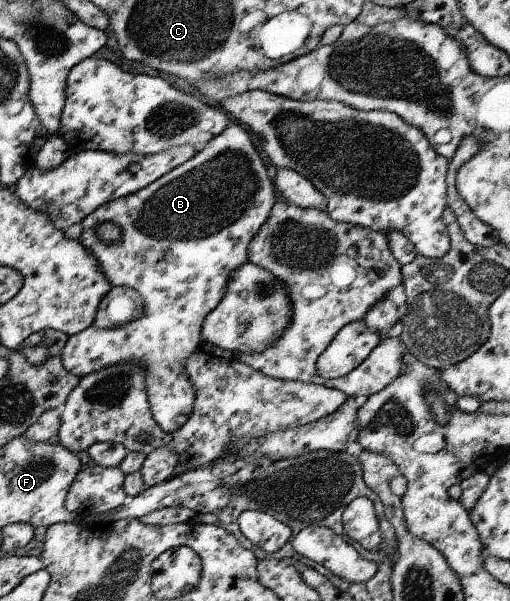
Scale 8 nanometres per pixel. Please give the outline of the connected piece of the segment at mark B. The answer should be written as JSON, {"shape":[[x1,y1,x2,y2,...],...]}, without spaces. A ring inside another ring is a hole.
{"shape":[[231,121,219,135,211,138,202,148,198,147,197,153,191,156,185,163,174,167,170,172,164,173,161,177,158,177,155,181,152,181,149,185,137,190,135,193,112,199,111,201,100,205,95,211,86,215,80,221,82,230,77,239,79,240,79,243,82,243,83,247,87,248,88,252,91,252,95,256,95,259,102,269,103,275,108,279,111,287,125,286,135,290,140,295,143,302,143,313,139,319,136,319,131,323,126,323,124,326,118,328,101,329,91,325,87,329,69,336,65,345,62,347,60,355,62,366,65,371,72,373,76,378,82,378,87,374,117,364,136,364,144,371,144,388,152,418,164,432,175,431,188,421,188,415,192,410,195,392,190,379,186,376,186,365,184,362,190,357,193,351,195,351,195,348,198,347,199,343,201,343,199,334,203,318,217,305,217,303,219,303,231,271,237,269,242,263,247,262,247,244,251,241,251,238,255,233,257,233,259,227,265,223,270,209,275,203,276,193,273,192,273,182,267,176,265,165,261,162,259,155,251,143,249,135,244,129,241,129,238,123],[105,222,112,223,113,226,117,226,121,229,122,238,118,242,106,244,96,236,96,227]]}

